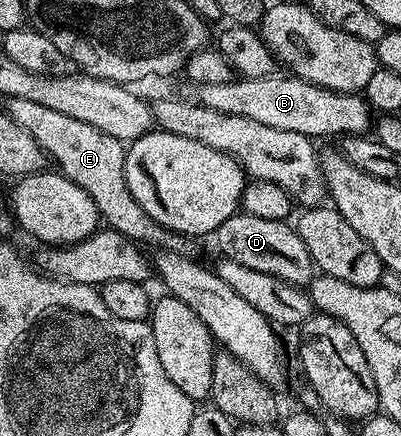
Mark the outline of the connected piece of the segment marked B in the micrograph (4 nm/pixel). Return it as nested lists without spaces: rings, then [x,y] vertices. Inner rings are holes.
[[[277,73],[268,75],[267,78],[235,77],[228,84],[204,84],[197,87],[196,101],[204,108],[215,109],[216,112],[224,112],[232,116],[248,116],[248,120],[257,120],[259,124],[268,124],[268,128],[284,128],[284,132],[300,132],[305,138],[319,140],[329,134],[337,136],[362,136],[371,129],[371,107],[361,93],[345,94],[328,88],[320,88],[316,84],[306,82],[303,78],[285,76],[278,78]]]

